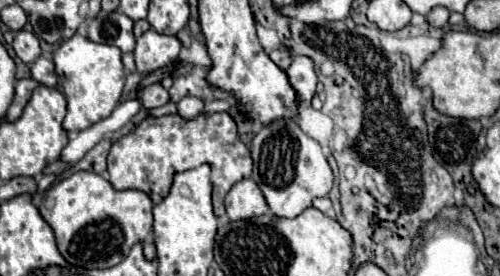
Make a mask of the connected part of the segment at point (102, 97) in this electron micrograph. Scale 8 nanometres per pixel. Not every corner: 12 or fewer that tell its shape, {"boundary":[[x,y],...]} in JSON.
{"boundary":[[75,33],[53,63],[65,131],[111,115],[125,85],[121,51]]}

